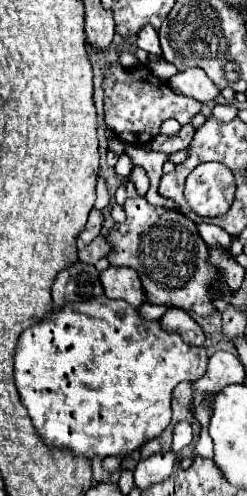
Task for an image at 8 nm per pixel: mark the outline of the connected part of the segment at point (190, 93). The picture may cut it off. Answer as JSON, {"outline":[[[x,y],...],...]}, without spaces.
{"outline":[[[188,68],[184,72],[174,74],[168,80],[168,86],[172,88],[172,92],[194,98],[198,102],[210,102],[220,94],[220,90],[210,82],[202,68]]]}

